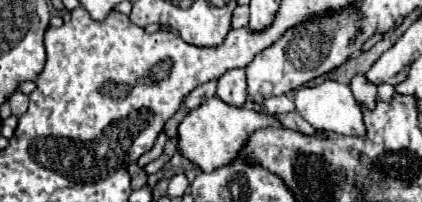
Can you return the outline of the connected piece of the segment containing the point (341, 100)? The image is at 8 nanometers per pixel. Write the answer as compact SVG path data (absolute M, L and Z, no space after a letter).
M326 80L318 86L312 88L298 88L294 94L296 100L296 110L298 114L310 122L318 130L328 130L336 132L342 136L366 136L366 126L362 120L362 108L358 106L356 98L352 96L352 90L348 84L340 84L336 80Z

